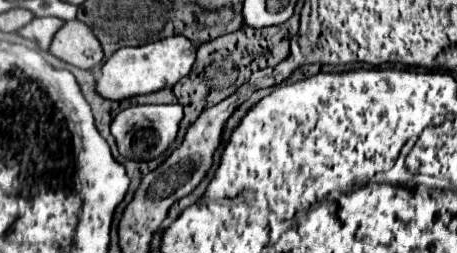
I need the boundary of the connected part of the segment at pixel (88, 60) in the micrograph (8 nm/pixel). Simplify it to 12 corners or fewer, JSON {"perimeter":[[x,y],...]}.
{"perimeter":[[79,20],[57,30],[49,54],[83,70],[103,60]]}

